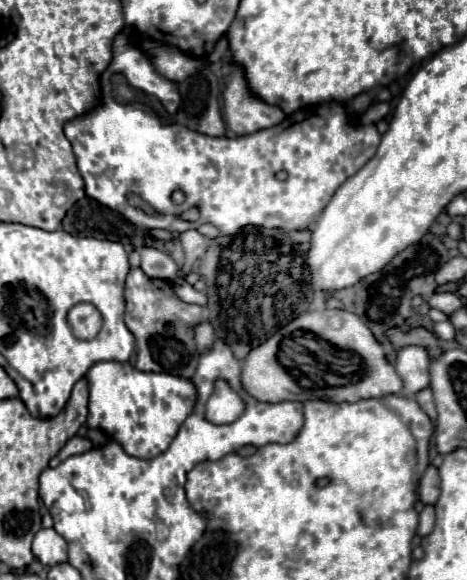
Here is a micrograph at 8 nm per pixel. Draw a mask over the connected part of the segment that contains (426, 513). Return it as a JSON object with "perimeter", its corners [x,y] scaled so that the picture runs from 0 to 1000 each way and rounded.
{"perimeter":[[[914,871],[901,888],[897,888],[897,912],[893,919],[906,926],[906,922],[919,922],[919,916],[927,916],[927,902],[931,902],[931,881],[923,871]]]}

